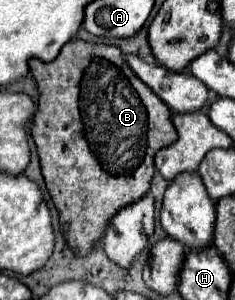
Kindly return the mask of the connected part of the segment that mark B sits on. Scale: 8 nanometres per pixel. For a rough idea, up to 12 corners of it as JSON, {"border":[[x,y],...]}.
{"border":[[116,46],[30,60],[32,136],[86,256],[148,194],[172,112]]}

